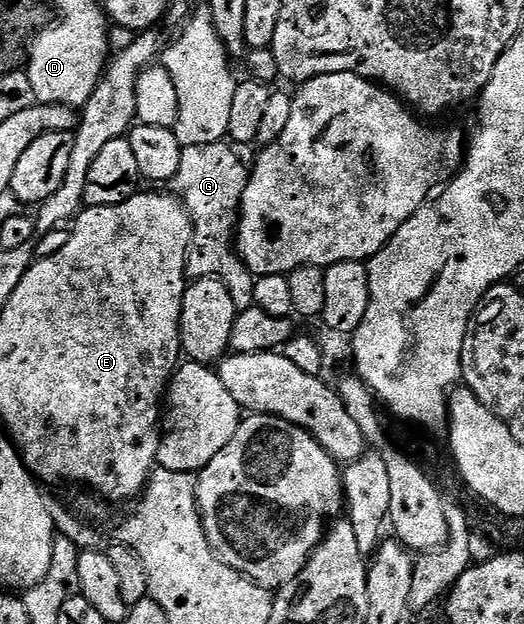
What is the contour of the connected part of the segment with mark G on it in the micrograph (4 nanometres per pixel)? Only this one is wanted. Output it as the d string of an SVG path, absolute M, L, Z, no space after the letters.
M227 141L184 147L179 171L173 180L178 198L191 213L191 224L195 230L191 249L187 252L188 280L218 279L223 275L220 281L227 289L231 288L231 275L243 275L243 287L253 287L257 278L233 250L239 225L239 206L249 186L248 164L243 164L242 157L234 150L238 151Z

